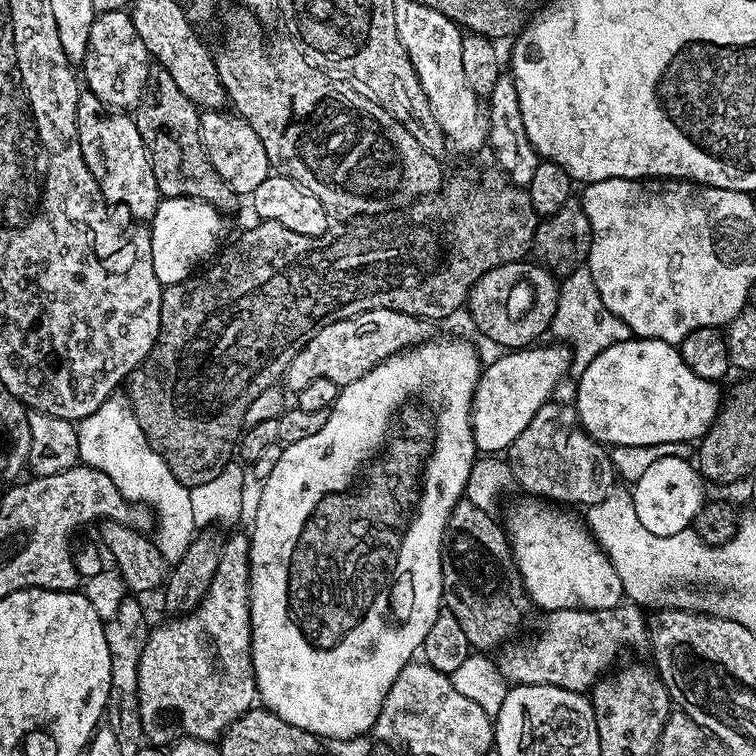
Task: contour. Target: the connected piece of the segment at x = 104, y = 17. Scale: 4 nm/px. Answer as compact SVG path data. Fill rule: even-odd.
M127 11L102 12L96 15L90 26L90 42L82 67L84 67L82 80L87 91L93 92L110 108L135 109L136 103L142 98L142 90L150 67L150 57L142 38L138 38L138 30L134 30L134 22Z

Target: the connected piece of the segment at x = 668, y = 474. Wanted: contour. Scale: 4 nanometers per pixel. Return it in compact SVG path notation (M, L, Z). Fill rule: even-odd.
M677 454L658 458L630 488L639 521L647 530L658 535L675 534L691 528L692 519L706 503L706 484L697 465L691 459L683 460L682 457Z

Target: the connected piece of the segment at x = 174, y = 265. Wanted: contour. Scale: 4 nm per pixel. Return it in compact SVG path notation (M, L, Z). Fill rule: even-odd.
M189 196L161 199L158 210L152 215L150 231L154 274L162 286L187 280L201 265L213 259L217 251L216 243L224 232L224 220L220 216L223 216L221 209L204 200L195 200Z

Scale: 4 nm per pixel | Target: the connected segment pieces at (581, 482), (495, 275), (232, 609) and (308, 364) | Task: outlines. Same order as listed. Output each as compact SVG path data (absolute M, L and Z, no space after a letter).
M556 403L544 404L530 418L530 426L508 447L506 459L513 470L512 479L528 491L529 497L544 502L582 506L600 503L614 487L609 449L580 427L580 417L571 403Z
M523 259L498 266L486 274L482 274L482 278L478 278L478 282L474 282L474 286L468 291L466 312L472 315L473 326L486 339L501 344L501 349L504 350L515 350L535 345L541 339L539 336L551 329L555 306L558 305L560 285L557 277L553 276L539 262L528 263L527 259Z
M236 532L220 545L220 561L218 570L214 570L214 582L210 582L210 590L206 590L206 598L193 610L168 618L165 624L151 629L146 642L146 650L142 650L142 662L138 662L138 702L140 703L140 717L145 741L152 746L168 746L173 742L187 738L190 740L219 741L224 731L229 728L242 714L249 712L257 703L256 679L254 678L254 662L252 661L252 623L250 622L250 562L248 561L248 546L250 540L247 535Z
M366 310L362 314L354 314L345 320L330 322L290 362L282 380L289 393L301 392L314 378L326 378L341 386L354 382L365 376L376 364L381 364L396 352L403 352L413 344L419 344L429 339L429 321L421 320L419 316L402 314L398 310Z

